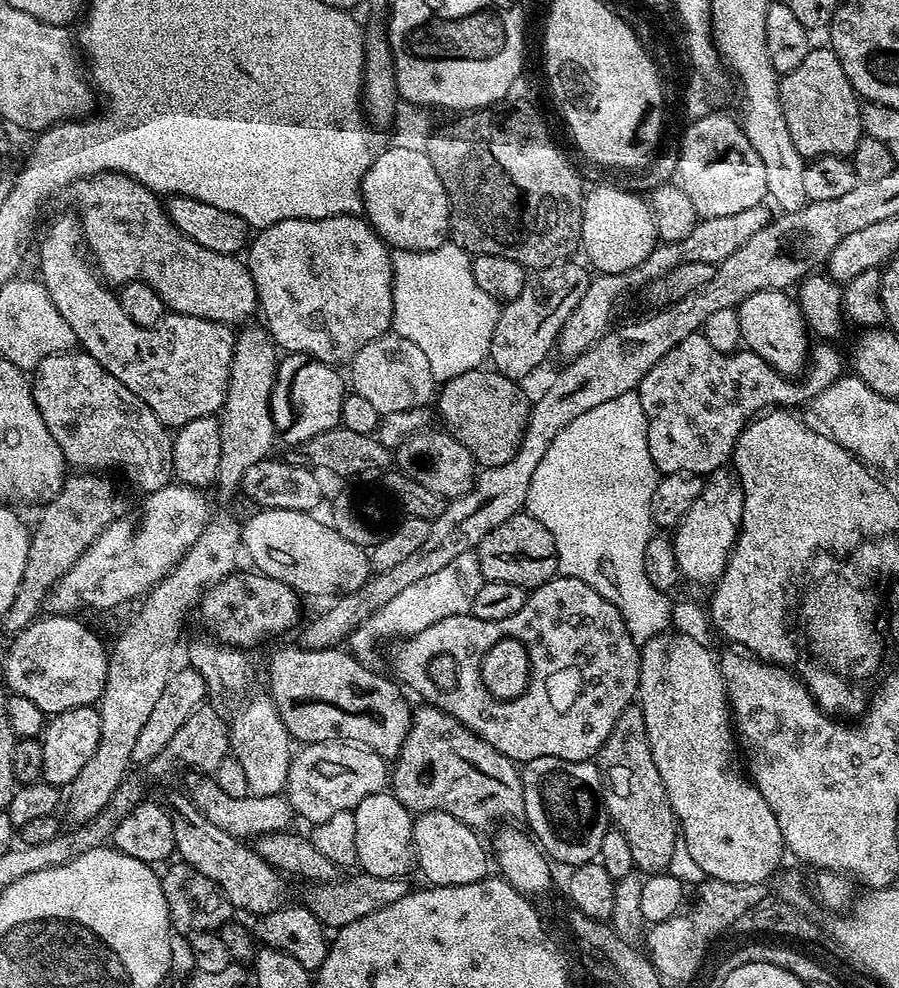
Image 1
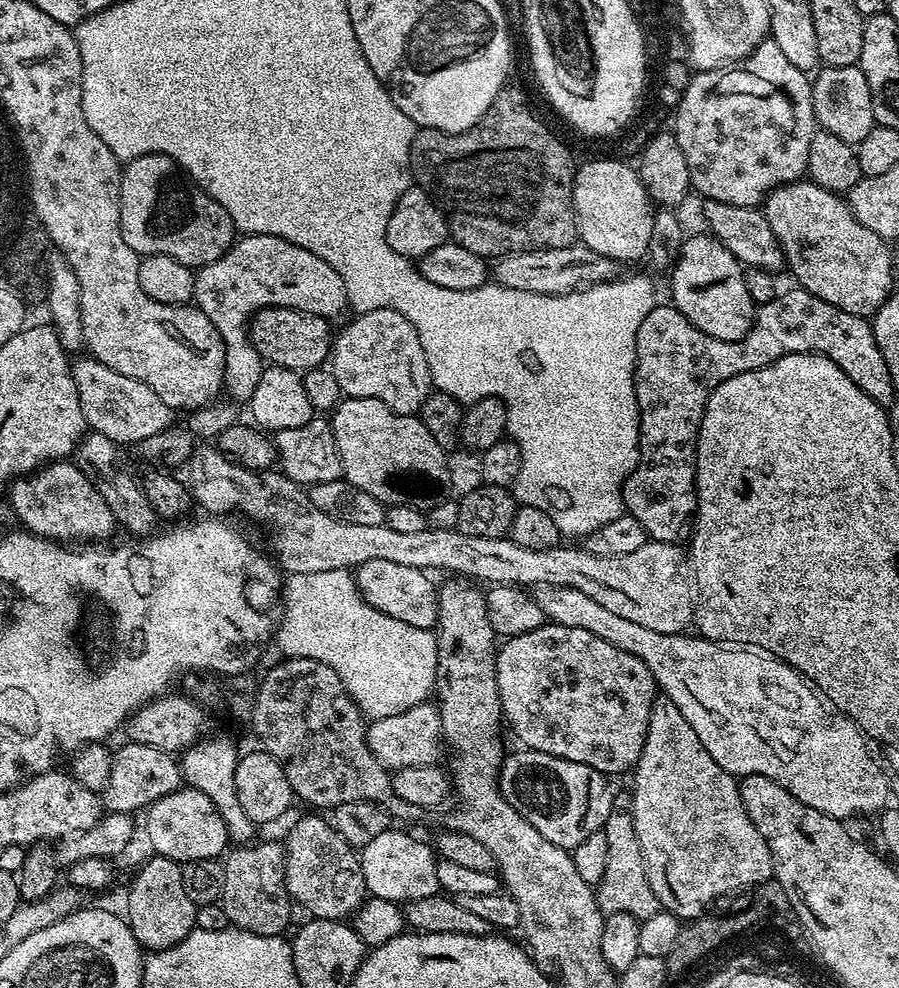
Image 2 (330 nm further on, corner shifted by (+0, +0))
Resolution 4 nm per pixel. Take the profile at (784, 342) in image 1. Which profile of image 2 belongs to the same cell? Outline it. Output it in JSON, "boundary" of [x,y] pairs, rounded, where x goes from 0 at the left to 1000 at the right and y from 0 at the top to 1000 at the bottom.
{"boundary":[[[766,238],[756,248],[756,258],[745,275],[746,307],[776,334],[790,338],[790,342],[824,344],[836,333],[843,311],[834,302],[834,294],[830,294],[829,268],[813,257],[783,259],[783,255],[802,254],[803,248],[795,239],[782,238]]]}

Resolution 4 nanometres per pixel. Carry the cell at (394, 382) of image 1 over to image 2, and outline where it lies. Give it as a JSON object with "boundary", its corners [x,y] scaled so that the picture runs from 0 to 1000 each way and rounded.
{"boundary":[[[417,312],[392,323],[396,324],[377,333],[367,357],[367,376],[376,383],[379,398],[416,403],[443,419],[464,420],[483,390],[463,331],[437,312]]]}

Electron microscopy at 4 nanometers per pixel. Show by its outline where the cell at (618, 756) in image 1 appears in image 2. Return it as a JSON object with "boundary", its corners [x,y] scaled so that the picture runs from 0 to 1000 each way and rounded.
{"boundary":[[[682,820],[674,828],[670,841],[674,844],[674,885],[670,885],[667,894],[661,902],[667,922],[692,923],[714,932],[732,925],[736,920],[719,881],[714,856],[710,852],[710,840],[705,840],[702,821]]]}

